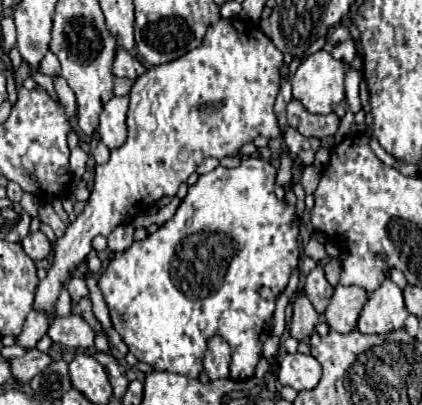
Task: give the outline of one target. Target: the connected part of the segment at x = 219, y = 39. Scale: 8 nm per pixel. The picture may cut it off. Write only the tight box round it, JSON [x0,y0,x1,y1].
[33,18,283,320]

